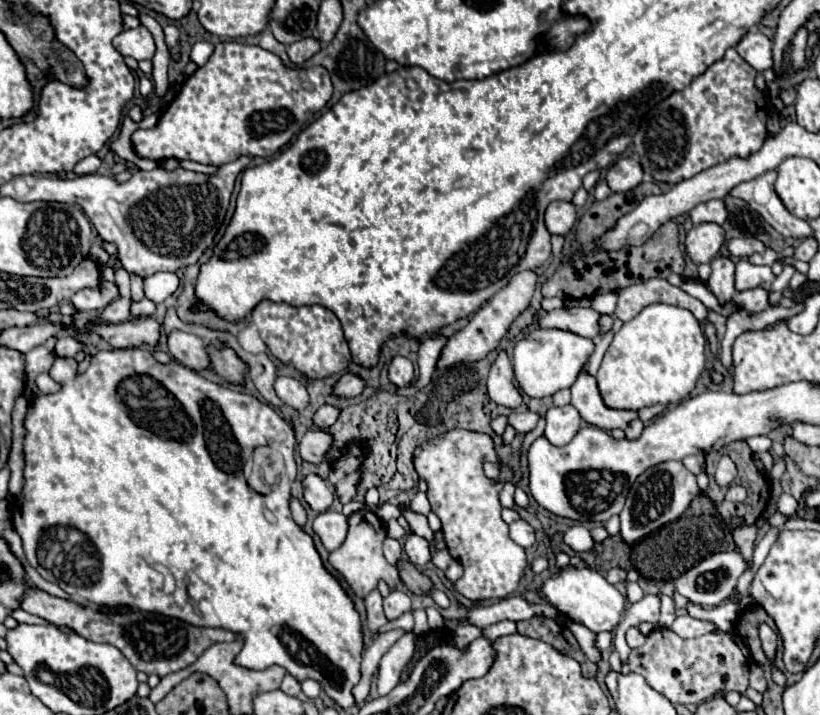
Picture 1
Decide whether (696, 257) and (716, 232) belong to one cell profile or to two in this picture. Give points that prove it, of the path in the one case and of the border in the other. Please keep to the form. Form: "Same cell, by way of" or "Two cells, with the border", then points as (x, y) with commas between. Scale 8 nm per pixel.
Same cell, by way of (703, 245)

